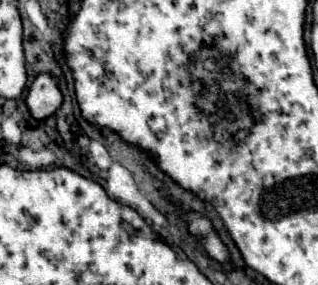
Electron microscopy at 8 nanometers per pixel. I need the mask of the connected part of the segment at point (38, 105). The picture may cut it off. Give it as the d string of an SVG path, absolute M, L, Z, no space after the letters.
M40 73L34 79L26 97L26 105L34 119L46 119L62 105L62 93L50 73Z

